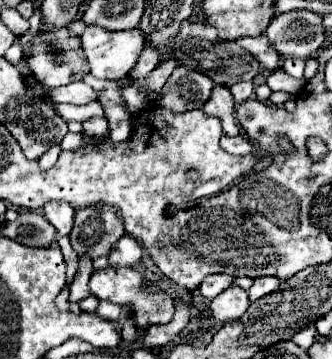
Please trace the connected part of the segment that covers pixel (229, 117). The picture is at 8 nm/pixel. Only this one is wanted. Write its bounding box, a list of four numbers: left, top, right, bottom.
[203,86,240,137]

